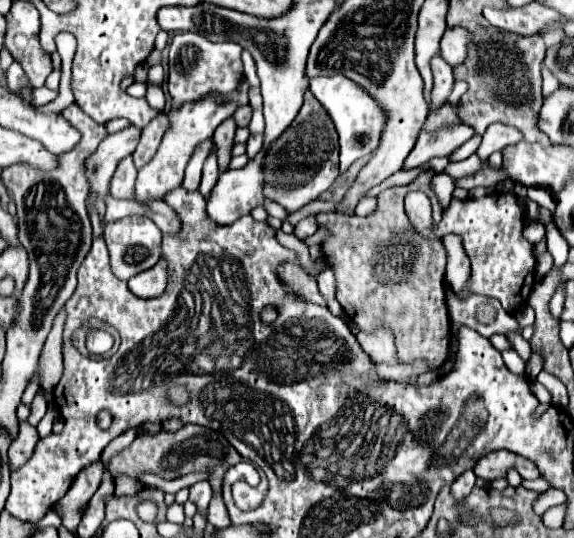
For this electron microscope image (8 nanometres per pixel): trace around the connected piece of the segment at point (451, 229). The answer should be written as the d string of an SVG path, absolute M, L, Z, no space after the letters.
M493 192L485 198L467 198L467 200L459 200L453 198L449 208L443 212L443 220L431 228L431 226L423 226L421 224L421 216L415 216L415 220L419 218L419 224L415 224L413 228L425 236L425 238L437 238L441 240L447 234L459 234L463 240L463 248L471 260L471 292L473 294L483 294L483 296L495 296L503 308L507 312L513 312L515 308L519 308L525 298L527 298L527 288L535 283L535 246L523 238L523 226L525 226L525 216L521 212L521 208L517 206L517 198L513 194L503 194L503 192Z

